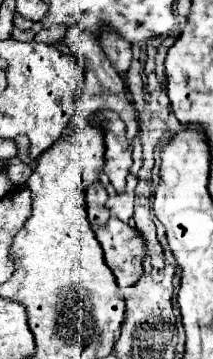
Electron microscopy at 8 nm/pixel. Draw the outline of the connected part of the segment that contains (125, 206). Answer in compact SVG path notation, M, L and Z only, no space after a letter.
M130 174L130 176L128 176L128 184L126 184L128 190L126 190L124 194L114 196L114 200L108 200L110 212L112 212L116 218L120 218L122 222L130 222L130 218L132 218L132 214L134 214L137 182L137 177Z

